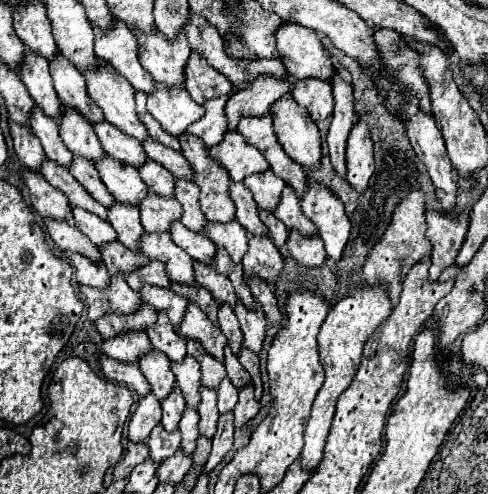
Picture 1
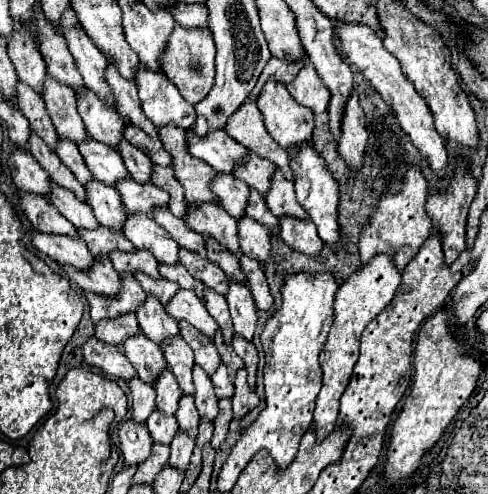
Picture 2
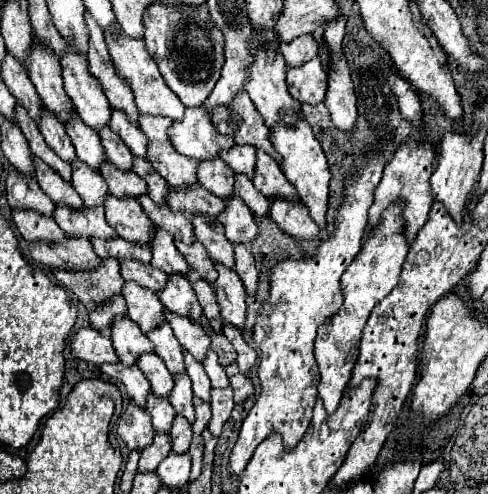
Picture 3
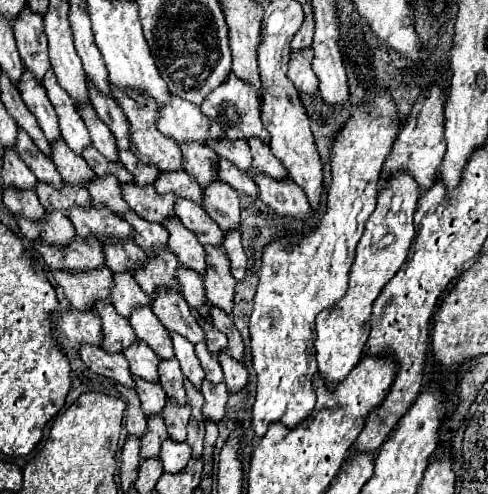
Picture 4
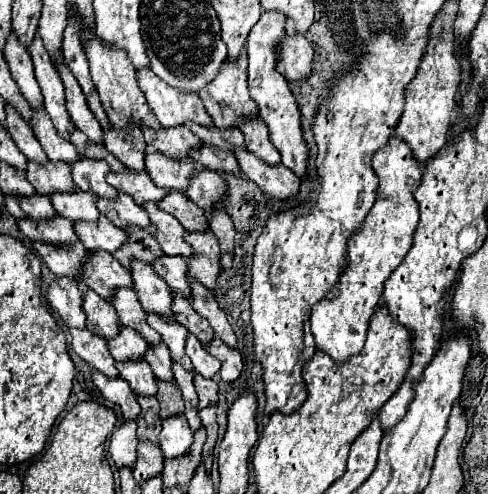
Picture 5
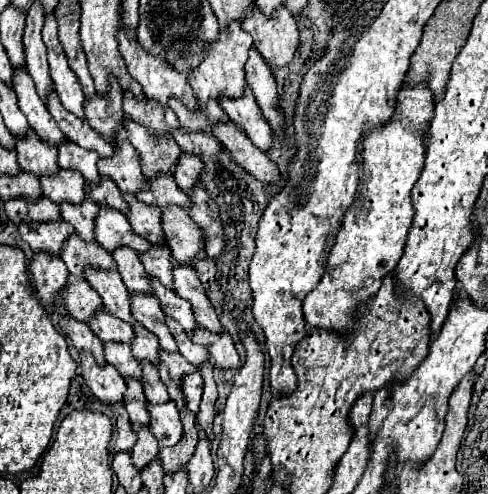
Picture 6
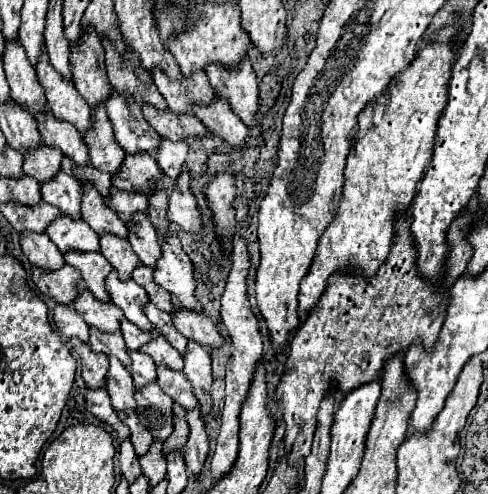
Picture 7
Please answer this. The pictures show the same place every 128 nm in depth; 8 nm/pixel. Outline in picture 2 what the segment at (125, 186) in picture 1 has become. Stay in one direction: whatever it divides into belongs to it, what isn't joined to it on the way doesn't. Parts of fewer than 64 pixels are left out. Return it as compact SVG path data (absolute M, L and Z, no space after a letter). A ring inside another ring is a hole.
M92 138L88 140L88 144L80 144L78 148L86 160L86 166L98 182L116 186L118 182L130 178L122 156L118 152L112 152L112 148L104 148L104 144L96 144L96 140Z

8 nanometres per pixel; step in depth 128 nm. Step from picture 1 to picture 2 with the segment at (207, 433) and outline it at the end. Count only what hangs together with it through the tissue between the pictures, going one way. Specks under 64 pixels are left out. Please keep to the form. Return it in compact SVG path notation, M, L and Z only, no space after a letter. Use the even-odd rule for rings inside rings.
M194 366L194 386L196 386L196 394L194 394L196 408L202 418L212 422L218 414L218 398L214 396L214 388L212 388L210 378L198 366Z

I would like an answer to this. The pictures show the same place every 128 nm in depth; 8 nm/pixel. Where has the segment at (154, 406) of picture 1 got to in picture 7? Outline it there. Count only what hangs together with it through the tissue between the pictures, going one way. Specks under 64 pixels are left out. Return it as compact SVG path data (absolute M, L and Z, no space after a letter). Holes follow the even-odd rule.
M56 306L56 310L54 310L54 324L56 324L58 334L62 334L64 338L78 338L78 340L88 344L90 328L78 316L78 312L74 312L74 308L70 308L70 306Z

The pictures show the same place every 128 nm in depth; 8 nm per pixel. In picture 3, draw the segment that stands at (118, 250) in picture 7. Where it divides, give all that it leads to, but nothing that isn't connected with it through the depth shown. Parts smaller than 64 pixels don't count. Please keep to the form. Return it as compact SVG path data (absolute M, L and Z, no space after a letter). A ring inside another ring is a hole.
M166 310L166 320L172 326L182 348L186 348L198 362L202 362L210 348L210 336L204 332L204 328L184 316L176 316L170 310Z

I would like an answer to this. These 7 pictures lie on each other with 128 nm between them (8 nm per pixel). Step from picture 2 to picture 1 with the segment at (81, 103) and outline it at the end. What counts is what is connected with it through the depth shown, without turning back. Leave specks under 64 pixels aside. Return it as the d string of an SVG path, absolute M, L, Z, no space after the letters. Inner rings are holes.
M100 122L94 126L102 148L116 160L120 160L122 164L140 168L146 160L146 152L142 148L142 144L136 138L126 136L124 132L120 132L116 126L112 126L110 122Z

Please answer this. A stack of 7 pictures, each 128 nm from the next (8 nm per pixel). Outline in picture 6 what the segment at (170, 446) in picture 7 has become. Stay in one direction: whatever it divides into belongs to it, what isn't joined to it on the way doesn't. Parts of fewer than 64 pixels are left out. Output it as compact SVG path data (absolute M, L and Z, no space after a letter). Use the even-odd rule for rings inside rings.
M180 412L182 414L182 424L184 424L184 440L180 440L180 444L176 444L176 448L164 448L160 450L158 458L162 462L162 468L166 474L174 474L178 470L182 470L198 444L198 428L196 428L196 414L192 412Z

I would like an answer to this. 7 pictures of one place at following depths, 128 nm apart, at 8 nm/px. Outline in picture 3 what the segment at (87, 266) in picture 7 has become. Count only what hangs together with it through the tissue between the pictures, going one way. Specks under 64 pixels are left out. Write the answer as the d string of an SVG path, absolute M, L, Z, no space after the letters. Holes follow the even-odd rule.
M162 324L160 328L152 330L146 334L150 338L150 342L156 348L156 354L166 362L166 368L172 374L184 374L184 354L182 354L182 346L176 340L172 328L168 324Z

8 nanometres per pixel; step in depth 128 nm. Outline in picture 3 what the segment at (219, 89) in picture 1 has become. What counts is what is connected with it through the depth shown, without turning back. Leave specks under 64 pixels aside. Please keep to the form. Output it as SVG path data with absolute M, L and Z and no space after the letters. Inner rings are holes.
M156 2L152 12L148 12L148 20L144 22L146 48L158 64L166 84L184 106L200 106L210 96L224 62L224 38L220 36L220 30L214 28L212 20L208 20L206 4L200 8L166 8L164 4Z

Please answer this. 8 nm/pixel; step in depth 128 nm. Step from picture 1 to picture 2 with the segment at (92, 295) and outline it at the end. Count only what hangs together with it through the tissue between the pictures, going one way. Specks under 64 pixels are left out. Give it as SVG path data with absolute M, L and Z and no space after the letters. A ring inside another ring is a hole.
M100 256L92 272L76 272L76 268L64 268L64 266L62 270L66 272L68 280L84 292L94 292L94 294L110 298L110 296L118 296L122 286L122 278L114 270L112 260L108 256Z

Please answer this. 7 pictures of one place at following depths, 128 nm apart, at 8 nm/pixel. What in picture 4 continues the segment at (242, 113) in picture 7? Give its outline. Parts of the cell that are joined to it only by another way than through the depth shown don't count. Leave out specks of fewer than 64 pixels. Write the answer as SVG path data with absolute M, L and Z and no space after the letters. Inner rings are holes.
M250 138L248 144L250 144L250 150L252 150L252 158L254 158L252 166L248 170L252 176L264 174L264 176L270 176L270 178L276 178L276 180L288 178L286 168L280 164L280 160L276 160L276 156L270 152L270 148L262 140Z

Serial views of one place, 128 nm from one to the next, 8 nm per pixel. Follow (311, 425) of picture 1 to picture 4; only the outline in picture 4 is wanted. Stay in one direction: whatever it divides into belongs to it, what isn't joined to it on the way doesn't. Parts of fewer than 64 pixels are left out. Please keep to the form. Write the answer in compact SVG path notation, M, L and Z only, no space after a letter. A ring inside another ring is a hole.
M394 174L386 188L378 194L378 204L372 216L368 218L366 230L358 242L356 258L350 268L350 282L348 292L344 298L330 310L324 310L316 316L316 362L318 374L322 376L324 384L332 392L360 362L362 350L368 338L368 320L372 312L372 304L388 284L390 278L398 272L404 264L412 238L414 238L414 224L412 216L416 212L416 202L420 198L420 188L408 174Z

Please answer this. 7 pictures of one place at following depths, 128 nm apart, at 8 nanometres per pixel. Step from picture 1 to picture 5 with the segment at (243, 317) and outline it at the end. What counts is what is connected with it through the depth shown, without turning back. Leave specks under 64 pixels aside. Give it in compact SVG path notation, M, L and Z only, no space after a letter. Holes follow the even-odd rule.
M186 232L186 236L196 252L196 256L188 260L188 274L208 290L216 290L218 276L222 272L220 246L216 236L212 236L212 232L206 232L204 236Z

